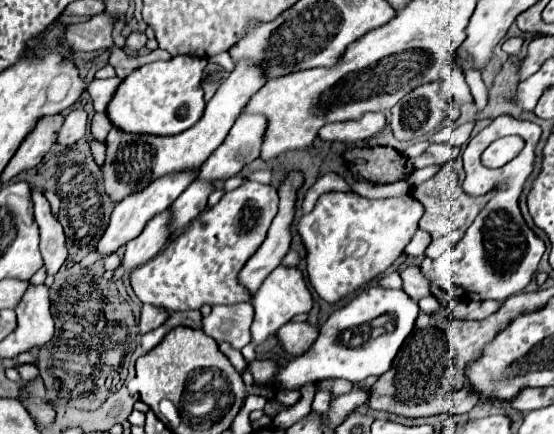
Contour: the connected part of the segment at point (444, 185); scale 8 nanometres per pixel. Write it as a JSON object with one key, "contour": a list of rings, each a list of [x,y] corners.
{"contour":[[[444,164],[444,170],[440,170],[436,176],[432,176],[430,180],[422,182],[420,186],[410,190],[410,196],[416,198],[422,206],[424,206],[424,214],[420,218],[420,228],[426,230],[432,236],[430,246],[426,248],[426,256],[428,258],[438,258],[444,252],[448,252],[456,242],[462,240],[464,232],[468,230],[468,226],[472,224],[472,220],[478,216],[478,212],[486,206],[488,200],[492,197],[496,190],[492,190],[488,194],[479,197],[468,196],[458,180],[456,180],[456,172],[452,168],[452,164]]]}

